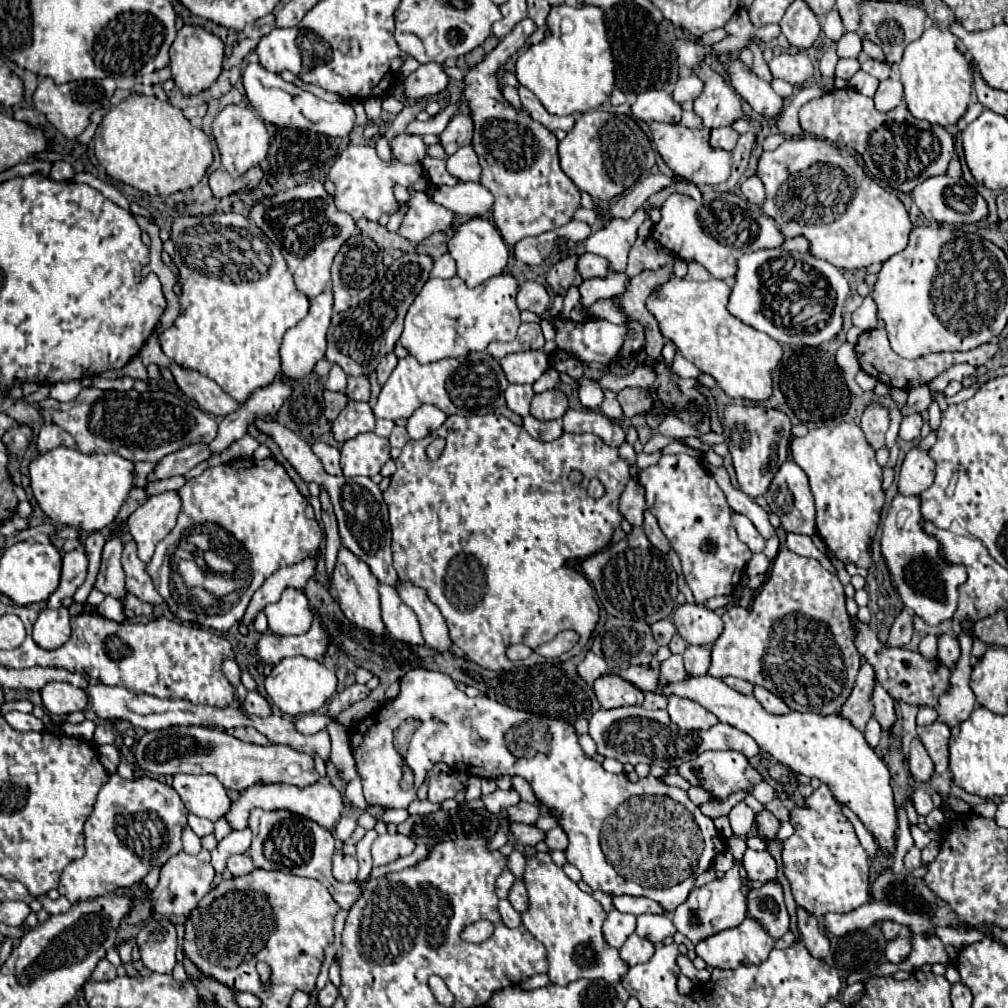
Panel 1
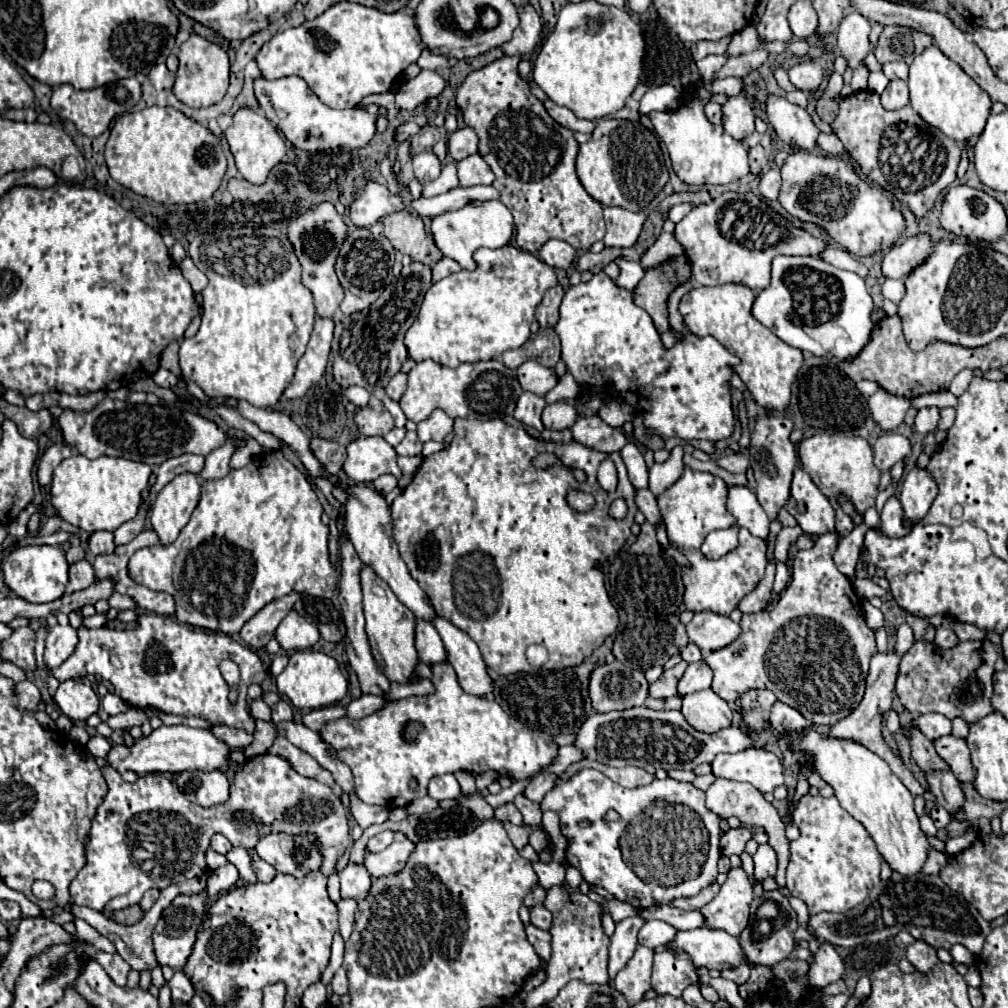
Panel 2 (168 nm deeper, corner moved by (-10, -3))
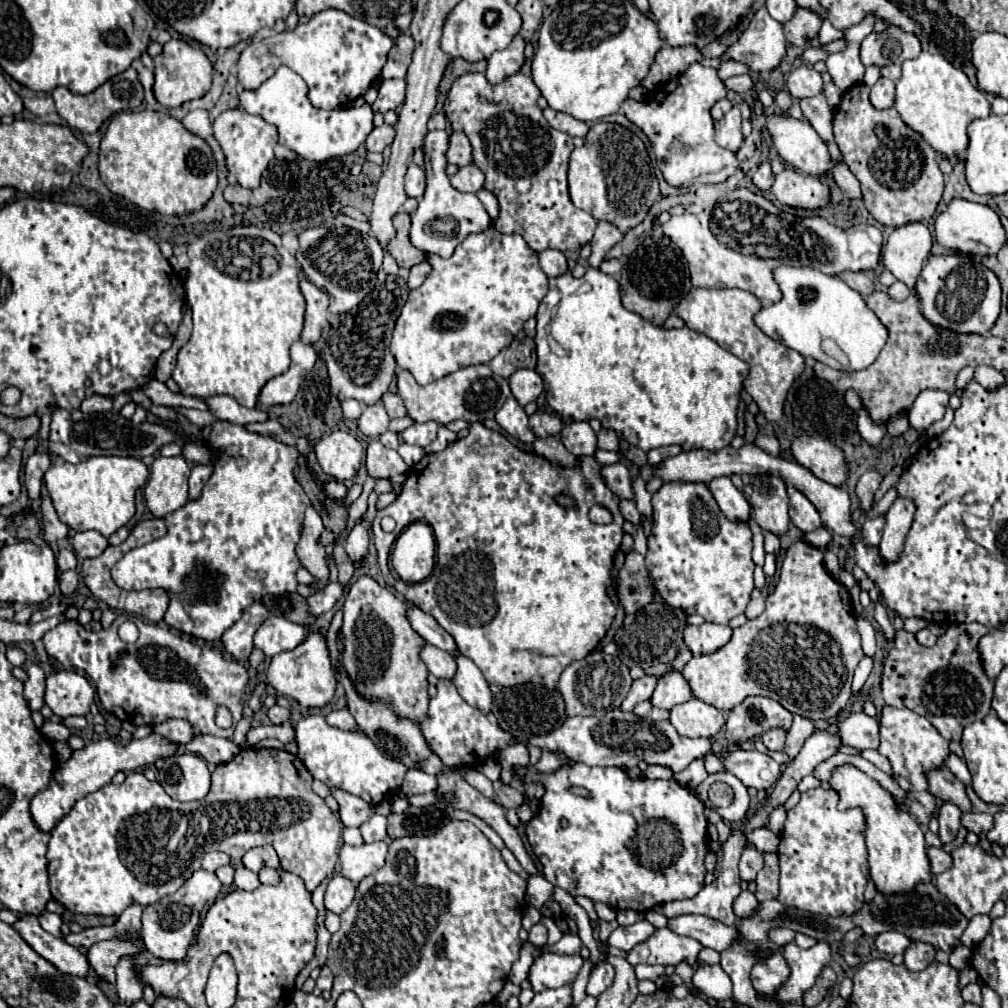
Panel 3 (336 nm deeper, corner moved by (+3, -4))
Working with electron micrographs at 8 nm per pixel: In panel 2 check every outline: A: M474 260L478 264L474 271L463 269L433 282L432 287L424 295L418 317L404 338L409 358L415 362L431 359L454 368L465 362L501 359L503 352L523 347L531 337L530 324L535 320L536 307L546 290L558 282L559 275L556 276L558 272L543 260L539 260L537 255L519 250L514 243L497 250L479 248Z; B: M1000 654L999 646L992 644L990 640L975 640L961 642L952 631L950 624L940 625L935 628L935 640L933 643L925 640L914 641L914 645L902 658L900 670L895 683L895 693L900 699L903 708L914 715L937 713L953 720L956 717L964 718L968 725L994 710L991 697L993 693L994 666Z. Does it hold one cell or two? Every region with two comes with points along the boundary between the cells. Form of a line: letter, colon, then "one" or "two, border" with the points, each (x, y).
A: one
B: two, border (959, 641), (951, 648), (942, 648), (933, 643)

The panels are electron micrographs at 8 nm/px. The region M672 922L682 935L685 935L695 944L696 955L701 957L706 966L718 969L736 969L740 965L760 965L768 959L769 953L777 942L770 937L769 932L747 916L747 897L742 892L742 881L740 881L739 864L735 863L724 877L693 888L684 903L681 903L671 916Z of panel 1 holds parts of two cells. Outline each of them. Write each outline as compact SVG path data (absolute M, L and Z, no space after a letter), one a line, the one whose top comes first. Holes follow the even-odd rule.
M735 863L734 867L729 869L724 877L714 879L703 887L693 888L686 901L675 909L671 919L677 931L688 937L693 944L697 944L715 933L738 927L746 917L747 897L742 892L739 864Z
M747 916L738 927L725 929L721 933L706 937L705 940L695 944L694 949L696 955L701 957L708 967L736 969L740 965L760 965L766 961L776 942L760 923Z

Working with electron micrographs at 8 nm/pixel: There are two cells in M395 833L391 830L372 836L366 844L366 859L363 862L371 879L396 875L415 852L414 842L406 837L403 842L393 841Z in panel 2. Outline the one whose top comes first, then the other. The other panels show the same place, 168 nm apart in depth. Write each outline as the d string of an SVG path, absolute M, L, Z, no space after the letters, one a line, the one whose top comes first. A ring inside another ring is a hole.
M391 830L380 832L368 840L368 844L366 844L365 848L372 853L380 852L392 844L394 836L395 833Z
M406 837L403 842L392 841L392 844L381 850L372 853L366 851L366 859L363 862L371 879L378 879L388 875L396 875L408 862L408 858L415 852L414 842Z

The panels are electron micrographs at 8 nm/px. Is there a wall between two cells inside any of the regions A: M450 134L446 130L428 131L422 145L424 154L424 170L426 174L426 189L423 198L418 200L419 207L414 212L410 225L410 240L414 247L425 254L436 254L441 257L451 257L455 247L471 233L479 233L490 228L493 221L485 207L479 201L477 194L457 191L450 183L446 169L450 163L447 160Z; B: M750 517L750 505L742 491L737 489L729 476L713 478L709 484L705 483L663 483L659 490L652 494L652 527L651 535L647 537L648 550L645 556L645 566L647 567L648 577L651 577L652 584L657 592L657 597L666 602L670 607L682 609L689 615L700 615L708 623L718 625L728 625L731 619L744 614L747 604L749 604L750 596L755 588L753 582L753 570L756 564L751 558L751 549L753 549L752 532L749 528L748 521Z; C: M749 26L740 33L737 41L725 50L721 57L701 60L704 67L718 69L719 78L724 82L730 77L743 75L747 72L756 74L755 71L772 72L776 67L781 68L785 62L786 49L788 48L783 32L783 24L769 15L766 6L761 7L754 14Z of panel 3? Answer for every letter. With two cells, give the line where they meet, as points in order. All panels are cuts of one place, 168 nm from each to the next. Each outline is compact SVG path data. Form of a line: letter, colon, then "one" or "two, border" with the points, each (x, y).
A: one
B: two, border (707, 484), (706, 486), (714, 500), (731, 520), (747, 522)
C: two, border (718, 68), (725, 60), (730, 59), (742, 62), (749, 71)

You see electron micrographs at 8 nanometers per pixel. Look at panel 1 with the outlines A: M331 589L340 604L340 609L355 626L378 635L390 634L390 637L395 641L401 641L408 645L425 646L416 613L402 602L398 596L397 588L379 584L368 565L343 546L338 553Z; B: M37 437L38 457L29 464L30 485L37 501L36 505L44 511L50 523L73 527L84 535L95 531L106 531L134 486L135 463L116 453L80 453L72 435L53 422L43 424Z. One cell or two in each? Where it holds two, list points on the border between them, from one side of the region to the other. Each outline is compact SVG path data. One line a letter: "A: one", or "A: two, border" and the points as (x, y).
A: two, border (379, 584), (380, 614), (387, 633)
B: two, border (75, 448), (56, 446), (47, 452), (38, 454)

